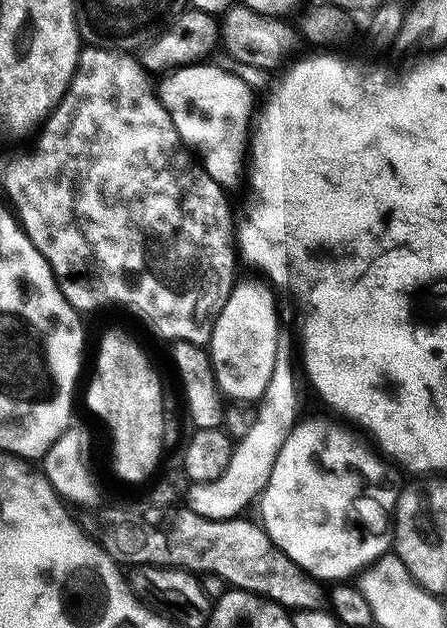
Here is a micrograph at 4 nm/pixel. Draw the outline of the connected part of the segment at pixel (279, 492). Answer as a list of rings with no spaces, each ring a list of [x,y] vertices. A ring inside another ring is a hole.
[[[302,418],[279,451],[279,457],[271,469],[271,477],[259,496],[259,522],[273,544],[318,581],[352,580],[349,579],[352,575],[360,576],[377,559],[390,554],[395,543],[399,487],[393,484],[389,476],[390,464],[376,450],[368,451],[348,431],[348,426],[337,423],[328,423],[325,419]]]

